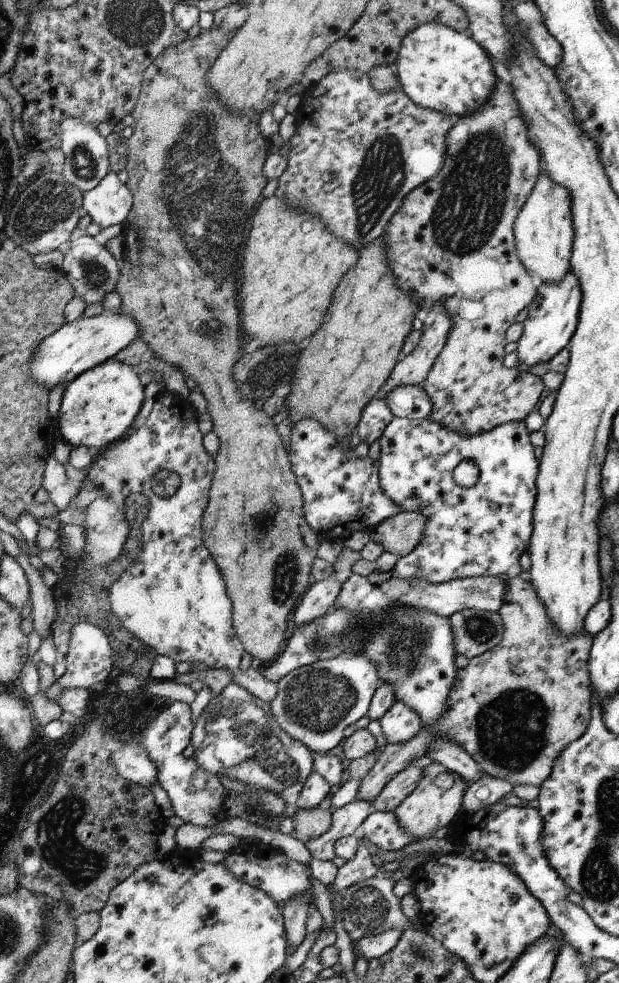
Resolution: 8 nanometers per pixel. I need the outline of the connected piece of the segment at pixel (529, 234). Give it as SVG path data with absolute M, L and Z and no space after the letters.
M541 172L540 179L530 196L530 204L518 216L518 257L525 270L537 283L556 284L565 279L572 268L576 228L573 214L573 193L566 186L550 180Z

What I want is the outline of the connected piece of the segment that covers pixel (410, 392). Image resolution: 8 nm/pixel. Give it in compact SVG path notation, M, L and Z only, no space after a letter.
M420 385L394 388L388 392L386 402L394 417L426 419L432 412L432 402Z

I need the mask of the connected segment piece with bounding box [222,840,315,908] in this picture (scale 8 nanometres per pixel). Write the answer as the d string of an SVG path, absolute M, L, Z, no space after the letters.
M256 840L251 845L231 850L222 861L222 864L241 881L245 881L246 884L268 893L277 902L277 905L284 907L284 904L294 900L296 896L306 896L310 908L315 906L312 899L312 874L310 874L310 868L288 858L286 854L274 846L266 846L262 841Z

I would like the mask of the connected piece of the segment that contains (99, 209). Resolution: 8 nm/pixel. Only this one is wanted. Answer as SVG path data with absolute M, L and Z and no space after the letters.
M111 171L84 197L86 213L100 229L124 223L133 206L130 190Z

